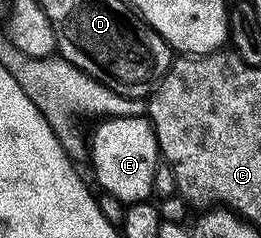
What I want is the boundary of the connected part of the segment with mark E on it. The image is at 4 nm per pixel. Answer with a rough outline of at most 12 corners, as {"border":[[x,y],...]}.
{"border":[[144,115],[105,118],[88,159],[123,205],[154,199],[161,147]]}

